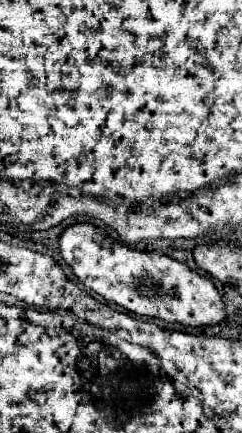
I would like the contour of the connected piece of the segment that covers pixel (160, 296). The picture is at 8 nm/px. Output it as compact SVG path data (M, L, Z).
M77 222L65 228L59 236L59 252L65 264L89 290L137 316L183 326L213 326L225 320L223 300L209 278L161 252L127 248L89 222Z

